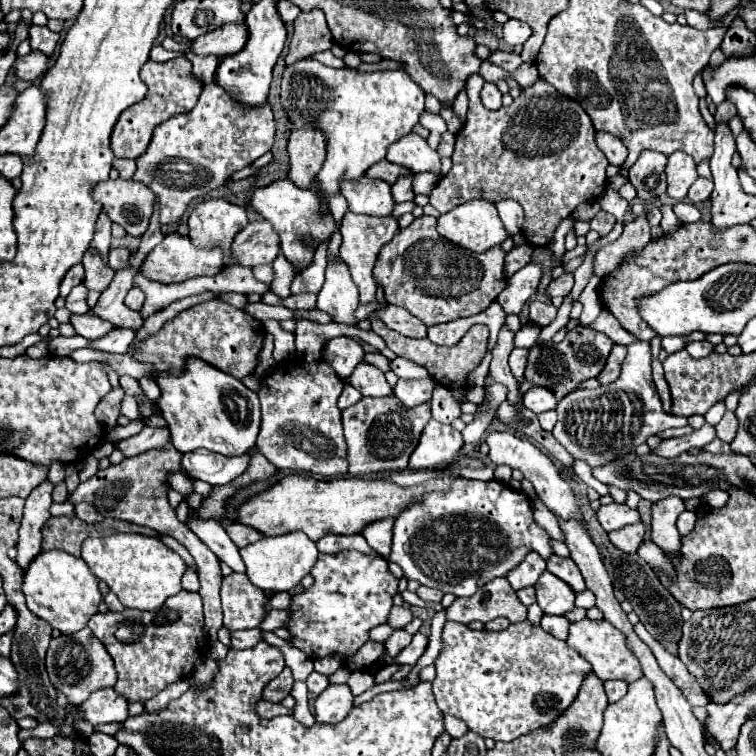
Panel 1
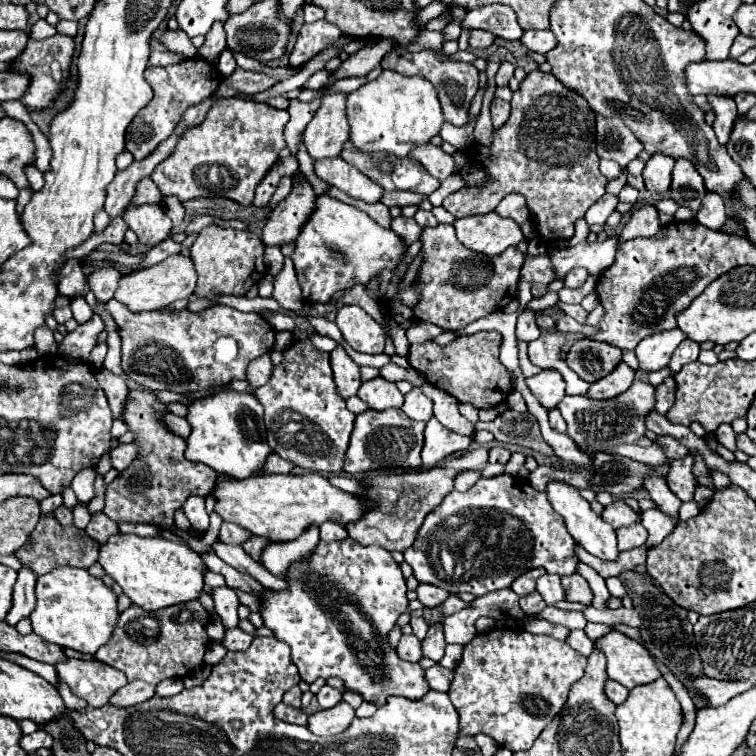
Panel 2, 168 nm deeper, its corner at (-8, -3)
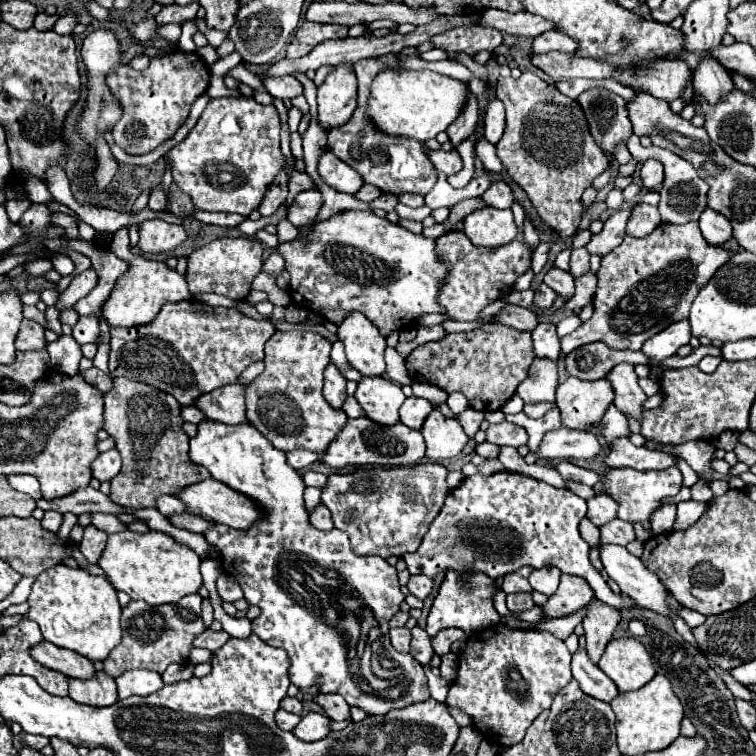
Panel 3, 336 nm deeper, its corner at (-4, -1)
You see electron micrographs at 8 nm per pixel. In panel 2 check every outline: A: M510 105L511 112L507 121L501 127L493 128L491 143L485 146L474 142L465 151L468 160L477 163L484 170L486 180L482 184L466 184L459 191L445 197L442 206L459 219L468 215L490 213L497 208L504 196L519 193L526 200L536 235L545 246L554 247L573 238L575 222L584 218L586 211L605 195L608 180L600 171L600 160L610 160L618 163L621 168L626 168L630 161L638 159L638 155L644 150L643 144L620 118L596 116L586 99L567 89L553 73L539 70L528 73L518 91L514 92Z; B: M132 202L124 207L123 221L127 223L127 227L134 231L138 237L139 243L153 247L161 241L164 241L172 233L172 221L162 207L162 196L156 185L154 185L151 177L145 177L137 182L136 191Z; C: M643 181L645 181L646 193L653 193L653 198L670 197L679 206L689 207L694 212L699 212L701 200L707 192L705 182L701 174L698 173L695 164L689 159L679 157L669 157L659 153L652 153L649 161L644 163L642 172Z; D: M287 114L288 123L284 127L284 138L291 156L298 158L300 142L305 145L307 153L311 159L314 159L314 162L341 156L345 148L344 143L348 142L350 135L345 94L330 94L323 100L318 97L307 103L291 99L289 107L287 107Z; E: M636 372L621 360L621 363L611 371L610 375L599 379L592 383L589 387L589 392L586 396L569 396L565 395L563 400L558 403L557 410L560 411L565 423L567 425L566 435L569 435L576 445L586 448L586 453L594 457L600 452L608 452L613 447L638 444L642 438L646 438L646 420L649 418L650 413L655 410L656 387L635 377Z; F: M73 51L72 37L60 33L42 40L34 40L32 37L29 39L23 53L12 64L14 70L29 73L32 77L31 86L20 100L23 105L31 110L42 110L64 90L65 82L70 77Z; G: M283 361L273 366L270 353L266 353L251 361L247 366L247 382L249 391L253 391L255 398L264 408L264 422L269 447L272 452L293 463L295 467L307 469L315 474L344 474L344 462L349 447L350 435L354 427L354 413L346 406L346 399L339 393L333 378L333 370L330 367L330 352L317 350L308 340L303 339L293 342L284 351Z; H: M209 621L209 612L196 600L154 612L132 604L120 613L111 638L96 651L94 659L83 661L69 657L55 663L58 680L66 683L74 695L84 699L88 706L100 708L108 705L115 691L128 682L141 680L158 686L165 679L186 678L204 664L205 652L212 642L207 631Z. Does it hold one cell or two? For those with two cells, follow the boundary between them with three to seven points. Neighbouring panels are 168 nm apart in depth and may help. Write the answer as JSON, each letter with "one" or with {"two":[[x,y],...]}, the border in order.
{"A":{"two":[[596,116],[595,151],[600,159]]},"B":{"two":[[132,201],[136,203],[160,203]]},"C":{"two":[[676,159],[672,169],[668,195]]},"D":{"two":[[321,100],[302,133],[302,141]]},"E":{"two":[[635,377],[623,392],[610,398],[595,399],[585,396]]},"F":"one","G":{"two":[[274,367],[270,377],[253,391]]},"H":{"two":[[95,658],[118,668],[128,681]]}}

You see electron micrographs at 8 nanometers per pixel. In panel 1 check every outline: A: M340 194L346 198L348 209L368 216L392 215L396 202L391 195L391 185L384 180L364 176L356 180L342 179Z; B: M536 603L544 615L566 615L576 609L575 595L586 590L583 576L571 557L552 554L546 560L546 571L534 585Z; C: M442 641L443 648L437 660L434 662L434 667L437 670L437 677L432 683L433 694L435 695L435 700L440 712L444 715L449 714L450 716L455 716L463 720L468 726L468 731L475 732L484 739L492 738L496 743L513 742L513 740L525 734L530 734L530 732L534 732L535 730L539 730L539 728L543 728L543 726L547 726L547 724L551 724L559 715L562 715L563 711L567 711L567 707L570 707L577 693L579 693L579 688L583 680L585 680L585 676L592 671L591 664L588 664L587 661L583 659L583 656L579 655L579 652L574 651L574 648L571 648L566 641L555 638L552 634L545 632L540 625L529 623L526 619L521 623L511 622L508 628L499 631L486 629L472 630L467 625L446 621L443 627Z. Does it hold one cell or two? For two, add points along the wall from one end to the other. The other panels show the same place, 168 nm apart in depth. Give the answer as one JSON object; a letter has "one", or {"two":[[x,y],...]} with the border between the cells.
{"A":"one","B":{"two":[[546,571],[550,571],[562,579],[576,593]]},"C":"one"}

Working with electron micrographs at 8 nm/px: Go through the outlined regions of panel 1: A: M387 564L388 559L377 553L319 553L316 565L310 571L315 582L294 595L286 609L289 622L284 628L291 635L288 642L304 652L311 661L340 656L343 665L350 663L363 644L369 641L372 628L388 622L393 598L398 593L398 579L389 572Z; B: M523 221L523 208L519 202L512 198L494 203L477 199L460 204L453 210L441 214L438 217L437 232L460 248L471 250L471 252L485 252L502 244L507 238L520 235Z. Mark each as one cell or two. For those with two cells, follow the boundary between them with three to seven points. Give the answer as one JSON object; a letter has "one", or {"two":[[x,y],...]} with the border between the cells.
{"A":"one","B":{"two":[[494,203],[495,211],[504,229],[510,236]]}}

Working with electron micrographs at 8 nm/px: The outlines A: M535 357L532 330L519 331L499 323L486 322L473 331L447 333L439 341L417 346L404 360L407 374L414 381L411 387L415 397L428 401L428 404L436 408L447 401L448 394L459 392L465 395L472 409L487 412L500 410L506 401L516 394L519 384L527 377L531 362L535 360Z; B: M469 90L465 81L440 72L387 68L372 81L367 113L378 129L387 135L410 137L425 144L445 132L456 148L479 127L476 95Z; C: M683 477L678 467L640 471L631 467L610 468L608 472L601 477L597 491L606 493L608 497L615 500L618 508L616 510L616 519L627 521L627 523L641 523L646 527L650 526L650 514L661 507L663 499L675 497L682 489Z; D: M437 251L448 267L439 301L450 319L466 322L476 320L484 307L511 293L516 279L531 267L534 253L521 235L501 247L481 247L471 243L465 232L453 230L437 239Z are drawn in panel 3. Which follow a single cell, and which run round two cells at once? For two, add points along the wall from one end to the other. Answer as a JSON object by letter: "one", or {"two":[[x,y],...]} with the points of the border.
{"A":{"two":[[414,382],[431,382],[448,393]]},"B":{"two":[[470,93],[465,109],[445,131]]},"C":"one","D":"one"}

